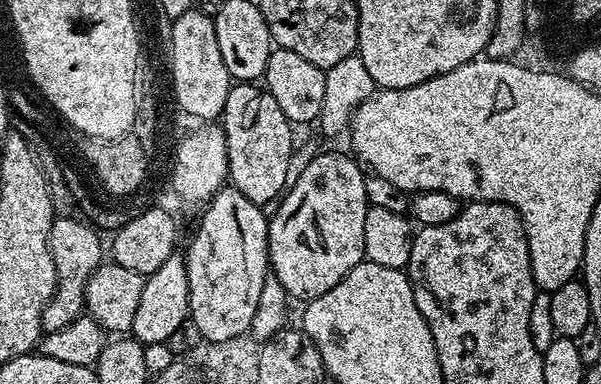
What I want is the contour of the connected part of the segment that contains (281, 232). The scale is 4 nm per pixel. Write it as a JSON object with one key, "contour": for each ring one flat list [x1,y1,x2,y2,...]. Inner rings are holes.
{"contour":[[327,151,324,155,312,154,305,169,301,169,301,177,293,180,284,190,274,208,276,211,270,212,267,224,269,271,276,275,292,300,310,301,321,297,321,293,329,293,337,281,364,262,365,213,369,206,365,193,365,171,350,154,347,155,338,155,335,151]]}

